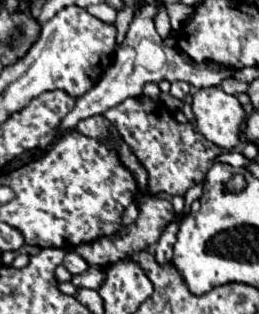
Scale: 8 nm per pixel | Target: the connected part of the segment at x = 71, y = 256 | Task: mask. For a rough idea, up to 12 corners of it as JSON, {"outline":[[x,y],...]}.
{"outline":[[73,251],[65,255],[63,267],[73,273],[85,273],[89,265]]}

